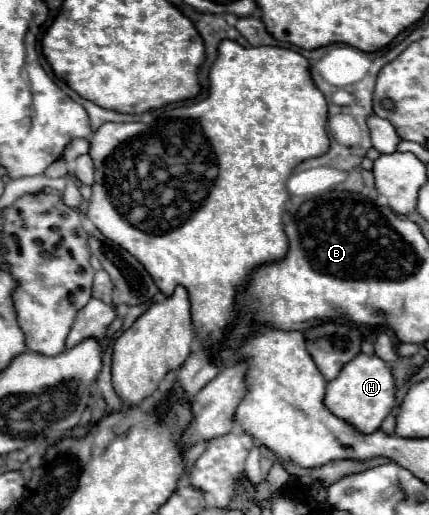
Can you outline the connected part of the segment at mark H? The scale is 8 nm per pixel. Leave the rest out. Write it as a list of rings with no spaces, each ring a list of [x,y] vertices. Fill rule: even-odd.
[[[357,354],[345,368],[339,372],[335,380],[327,384],[325,394],[325,406],[331,414],[351,424],[361,434],[373,434],[379,430],[381,422],[387,418],[387,414],[393,408],[395,400],[395,382],[389,366],[377,358],[367,354]]]

